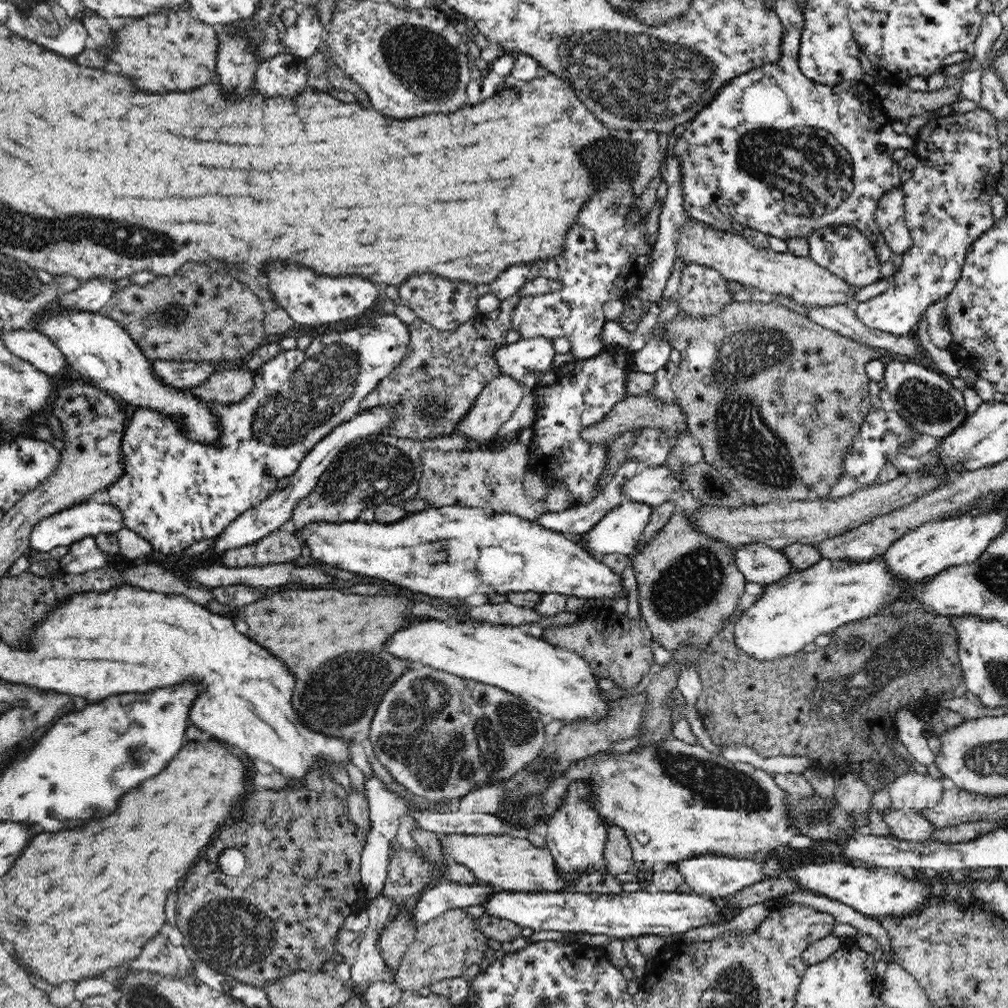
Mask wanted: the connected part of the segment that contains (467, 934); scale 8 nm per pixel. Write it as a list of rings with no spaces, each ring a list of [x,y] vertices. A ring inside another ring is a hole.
[[[464,907],[448,909],[446,912],[436,916],[432,920],[425,921],[416,931],[416,940],[408,946],[405,950],[404,958],[398,967],[395,974],[395,983],[400,990],[404,990],[406,995],[411,995],[425,986],[431,986],[435,982],[453,977],[461,976],[462,972],[466,970],[472,964],[480,964],[482,958],[484,958],[484,950],[488,945],[486,940],[490,939],[483,932],[479,931],[479,928],[475,928],[475,922],[472,917],[466,913]]]

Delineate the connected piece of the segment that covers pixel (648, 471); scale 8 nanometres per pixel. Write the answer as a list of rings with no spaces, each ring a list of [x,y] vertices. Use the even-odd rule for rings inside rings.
[[[665,464],[659,467],[647,466],[640,474],[625,480],[618,489],[620,494],[626,496],[626,500],[654,507],[672,500],[679,512],[697,511],[704,506],[691,493],[686,480],[673,476]]]

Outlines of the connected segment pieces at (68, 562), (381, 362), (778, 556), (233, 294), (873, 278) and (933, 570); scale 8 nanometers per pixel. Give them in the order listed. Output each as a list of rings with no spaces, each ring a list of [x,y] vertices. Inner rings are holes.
[[[85,536],[68,547],[67,554],[59,560],[59,567],[70,575],[104,568],[108,566],[104,554],[96,545],[95,536]]]
[[[385,314],[372,318],[368,326],[318,334],[306,350],[282,350],[253,372],[253,385],[244,400],[232,406],[208,404],[219,421],[219,447],[192,442],[168,415],[148,408],[132,409],[123,434],[124,474],[107,488],[110,502],[120,509],[125,527],[148,541],[155,551],[179,554],[191,544],[216,538],[235,518],[272,496],[278,490],[275,483],[292,476],[316,443],[360,413],[361,400],[400,364],[408,345],[408,325],[396,315]],[[266,470],[271,470],[271,475]]]
[[[759,544],[734,547],[735,563],[748,581],[772,584],[793,571],[781,551]]]
[[[186,263],[171,277],[156,277],[144,286],[131,283],[116,291],[99,310],[100,314],[114,319],[142,348],[144,356],[167,361],[213,362],[253,353],[266,341],[263,318],[264,309],[260,298],[248,285],[234,279],[224,269],[211,264]]]
[[[828,225],[811,232],[807,241],[811,260],[853,287],[868,286],[880,280],[881,265],[876,258],[874,246],[868,243],[868,237],[858,231],[858,228],[848,225]]]
[[[997,511],[986,516],[973,513],[926,522],[901,536],[882,555],[886,557],[887,567],[899,580],[918,584],[920,580],[932,580],[950,566],[973,563],[987,549],[989,542],[1004,532],[1005,522],[1004,516]]]

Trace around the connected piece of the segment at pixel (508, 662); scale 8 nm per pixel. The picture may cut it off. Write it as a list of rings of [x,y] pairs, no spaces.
[[[412,620],[412,624],[408,624],[408,628],[404,628],[403,631],[397,632],[388,642],[386,643],[386,650],[390,652],[390,654],[394,654],[394,656],[398,656],[398,658],[404,658],[404,660],[412,660],[412,662],[416,662],[416,665],[419,666],[428,666],[431,667],[432,669],[435,670],[440,670],[440,671],[445,671],[448,673],[451,673],[452,675],[458,676],[462,679],[471,679],[483,684],[488,684],[492,687],[500,687],[501,689],[504,689],[506,692],[512,693],[513,695],[516,695],[520,697],[521,699],[524,699],[529,705],[532,705],[532,707],[536,708],[540,713],[544,714],[550,714],[553,719],[558,719],[558,720],[564,720],[565,724],[566,723],[576,723],[576,722],[591,722],[592,719],[594,721],[597,721],[598,719],[604,719],[608,714],[610,714],[611,710],[611,702],[608,700],[608,703],[610,703],[610,706],[606,706],[606,702],[604,702],[604,698],[598,694],[598,685],[597,685],[597,678],[594,673],[592,673],[592,669],[590,669],[590,664],[588,664],[587,660],[584,660],[584,657],[578,656],[574,651],[570,651],[567,648],[559,648],[559,647],[554,647],[553,645],[550,645],[548,642],[545,642],[544,640],[538,640],[538,638],[532,637],[526,628],[521,627],[521,626],[511,626],[511,625],[498,625],[498,624],[491,624],[491,623],[486,623],[485,621],[476,621],[476,622],[456,622],[454,624],[453,622],[450,622],[450,620]]]

